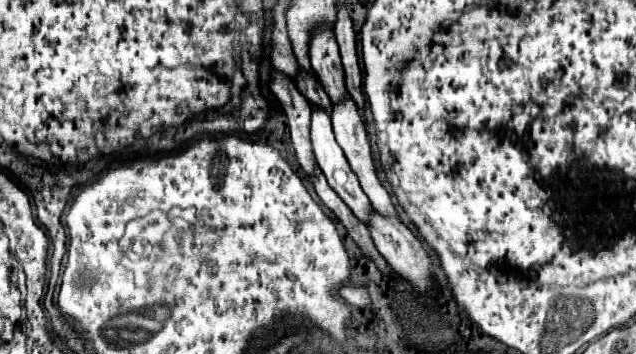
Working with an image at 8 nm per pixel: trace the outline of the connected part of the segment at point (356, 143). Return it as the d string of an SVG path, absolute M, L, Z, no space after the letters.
M345 94L339 102L333 102L333 104L331 104L331 120L333 120L333 132L335 132L335 138L337 138L337 144L343 148L345 158L347 158L347 162L351 164L353 172L357 174L357 178L359 178L359 182L361 182L361 188L363 188L363 192L369 196L373 208L379 210L381 214L397 214L395 208L393 208L393 202L391 202L389 192L381 186L381 182L379 182L379 178L377 178L375 164L373 164L373 158L371 158L369 138L367 138L367 132L365 132L365 124L363 124L363 120L361 120L361 116L359 116L357 104L353 102L353 98L351 98L349 94Z

